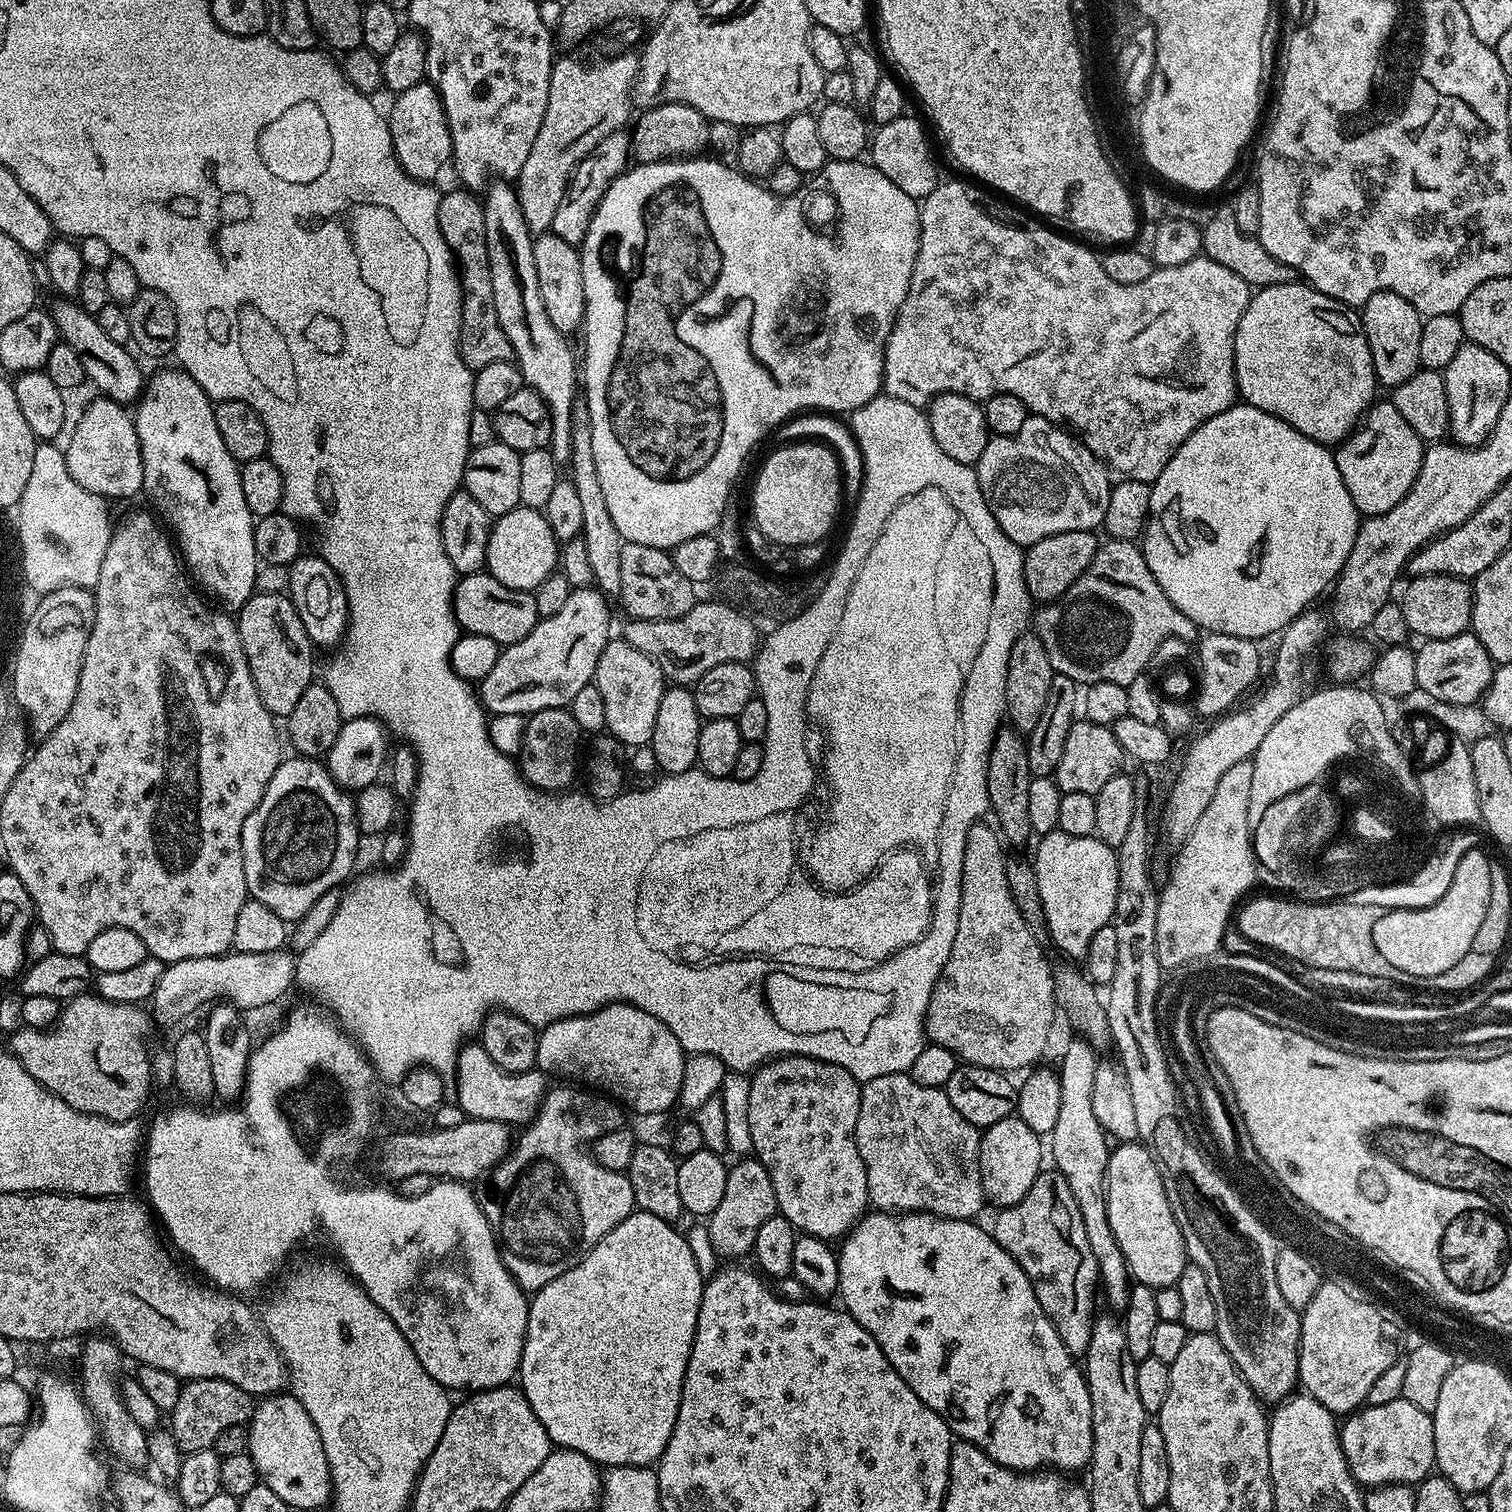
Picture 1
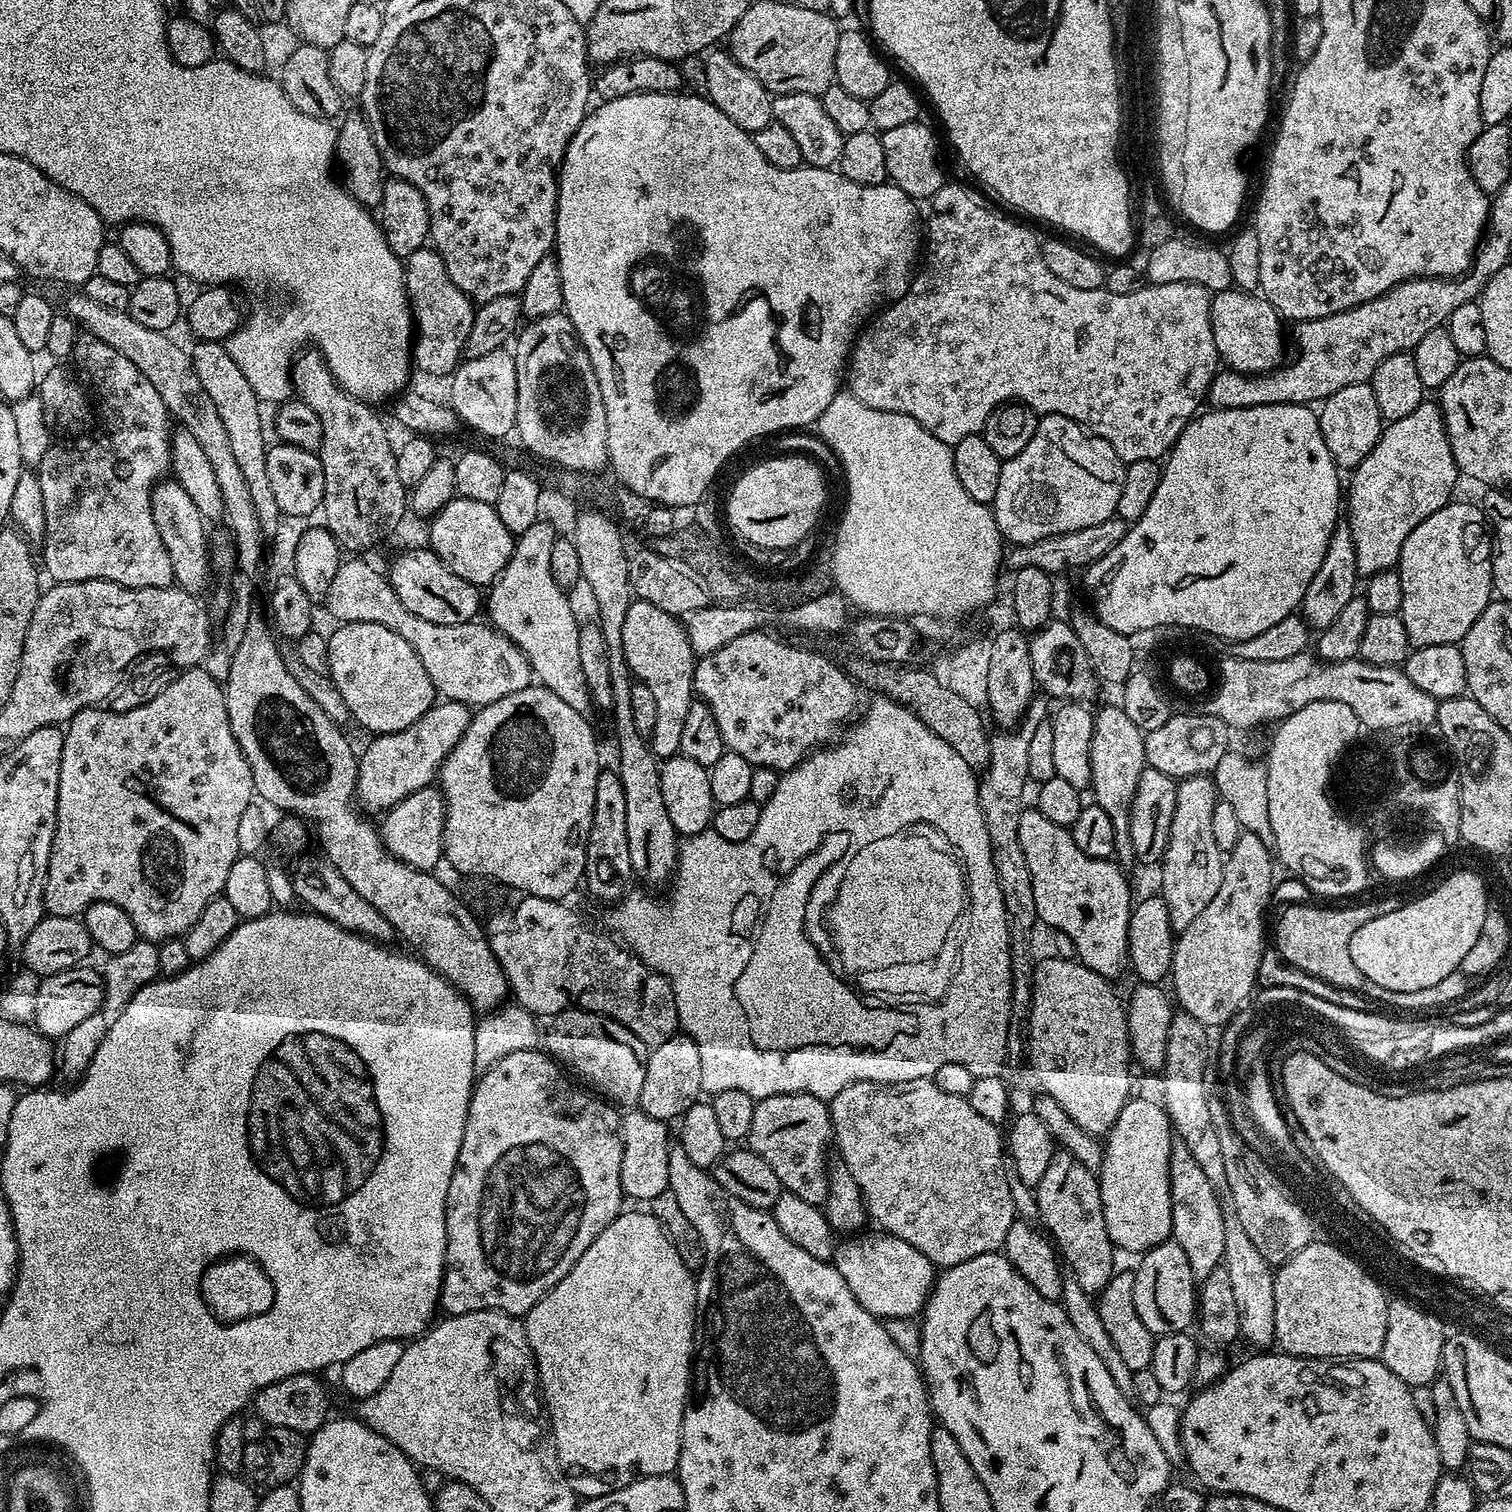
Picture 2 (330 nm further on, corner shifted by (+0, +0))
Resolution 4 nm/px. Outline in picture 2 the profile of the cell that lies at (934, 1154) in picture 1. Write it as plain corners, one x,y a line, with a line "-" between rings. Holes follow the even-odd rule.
918,1078
914,1082
898,1082
897,1084
879,1084
863,1080
846,1086
830,1101
832,1114
832,1135
834,1148
840,1151
839,1159
850,1170
854,1182
858,1182
868,1215
873,1221
877,1220
885,1233
896,1235
903,1242
908,1242
914,1249
921,1251
935,1265
943,1270
950,1266
958,1266
958,1262
970,1262
970,1258
978,1258
978,1254
1000,1252
1006,1242
1006,1234
1010,1226
1017,1220
1014,1198
1010,1198
1009,1169
1006,1167
1006,1140
1001,1129
995,1124
986,1122
974,1106
963,1096
946,1094
938,1090
938,1086
930,1078

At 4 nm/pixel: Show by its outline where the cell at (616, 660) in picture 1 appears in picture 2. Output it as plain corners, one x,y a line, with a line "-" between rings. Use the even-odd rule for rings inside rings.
633,599
626,610
626,622
622,622
622,650
637,681
650,686
658,702
658,720
650,737
650,747
658,758
677,755
682,742
682,725
686,722
686,710
694,702
694,670
698,656
692,651
685,625
666,610
650,606
650,602

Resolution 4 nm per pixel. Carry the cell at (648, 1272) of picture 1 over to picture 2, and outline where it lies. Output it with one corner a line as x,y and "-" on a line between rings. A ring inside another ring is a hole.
621,1211
620,1215
614,1218
614,1222
610,1222
610,1226
606,1226
606,1230
602,1230
602,1234
598,1234
598,1238
594,1238
594,1242
590,1242
590,1246
586,1250
586,1254
582,1254
582,1258
578,1258
578,1262
574,1262
574,1266
566,1274
566,1278
562,1278
557,1284
541,1298
530,1311
528,1315
523,1317
524,1329
528,1335
528,1344
532,1347
532,1355
536,1361
536,1370
538,1373
538,1388
542,1393
544,1391
544,1400
548,1403
548,1416
552,1419
552,1436
556,1439
556,1460
565,1468
567,1481
572,1491
577,1497
587,1498
589,1496
601,1496
607,1492
613,1492
616,1488
624,1488
627,1484
634,1480
639,1480
641,1476
666,1476
676,1471
676,1463
680,1457
680,1439
682,1438
682,1418
684,1417
684,1408
688,1405
690,1399
690,1385
694,1380
694,1349
698,1344
698,1321
696,1318
696,1281
693,1273
682,1262
682,1258
678,1258
678,1250
674,1250
674,1246
670,1242
670,1238
664,1232
664,1227
652,1217
651,1211
644,1212
628,1212

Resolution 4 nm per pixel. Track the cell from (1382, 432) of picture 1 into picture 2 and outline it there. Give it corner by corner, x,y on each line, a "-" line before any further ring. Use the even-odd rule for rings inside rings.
1371,383
1342,386
1338,394
1330,394
1330,398
1319,405
1318,415
1322,438
1326,438
1326,450
1330,450
1330,458
1340,470
1358,467
1362,458
1366,458
1366,454
1374,450
1381,432
1386,427
1378,410
1378,401
1374,399

